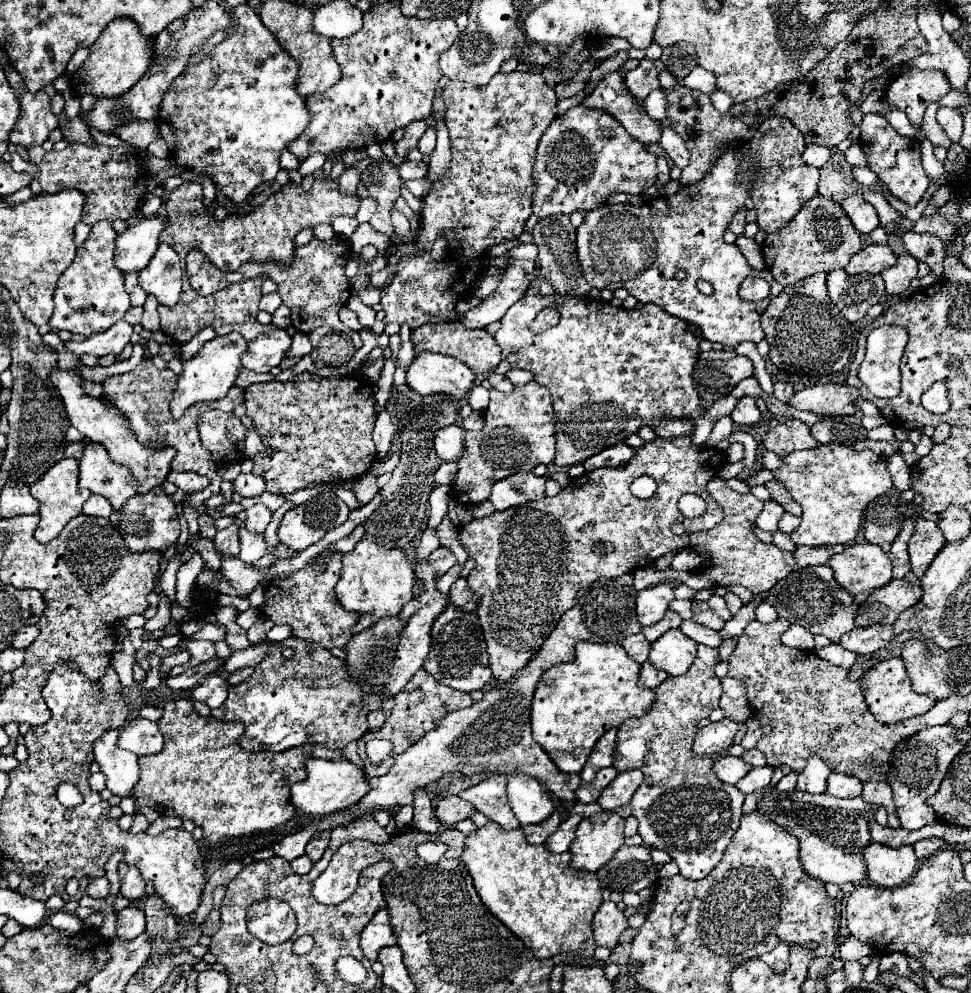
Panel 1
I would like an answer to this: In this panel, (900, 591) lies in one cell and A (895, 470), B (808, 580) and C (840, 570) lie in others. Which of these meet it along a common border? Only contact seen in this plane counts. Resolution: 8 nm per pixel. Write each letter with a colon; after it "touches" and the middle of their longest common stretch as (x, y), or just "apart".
A: apart
B: touches (856, 616)
C: touches (882, 585)

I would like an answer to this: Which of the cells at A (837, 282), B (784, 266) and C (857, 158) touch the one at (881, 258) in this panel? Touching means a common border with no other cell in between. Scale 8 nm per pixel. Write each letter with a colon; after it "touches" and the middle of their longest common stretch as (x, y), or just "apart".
A: touches (860, 272)
B: touches (851, 257)
C: apart

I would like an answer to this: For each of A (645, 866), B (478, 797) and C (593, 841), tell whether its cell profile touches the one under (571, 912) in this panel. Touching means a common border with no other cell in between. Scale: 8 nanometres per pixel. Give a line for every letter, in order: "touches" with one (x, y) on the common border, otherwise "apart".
A: touches (598, 881)
B: touches (503, 828)
C: touches (576, 868)

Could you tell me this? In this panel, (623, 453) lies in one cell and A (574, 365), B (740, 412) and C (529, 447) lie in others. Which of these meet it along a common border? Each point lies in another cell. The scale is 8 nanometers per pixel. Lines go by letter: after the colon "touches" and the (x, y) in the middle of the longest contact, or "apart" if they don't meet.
A: touches (603, 450)
B: apart
C: apart

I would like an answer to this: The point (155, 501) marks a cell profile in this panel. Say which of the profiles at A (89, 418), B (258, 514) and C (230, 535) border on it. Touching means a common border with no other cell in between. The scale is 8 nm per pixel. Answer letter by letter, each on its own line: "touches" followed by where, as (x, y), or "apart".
A: touches (149, 490)
B: apart
C: apart

